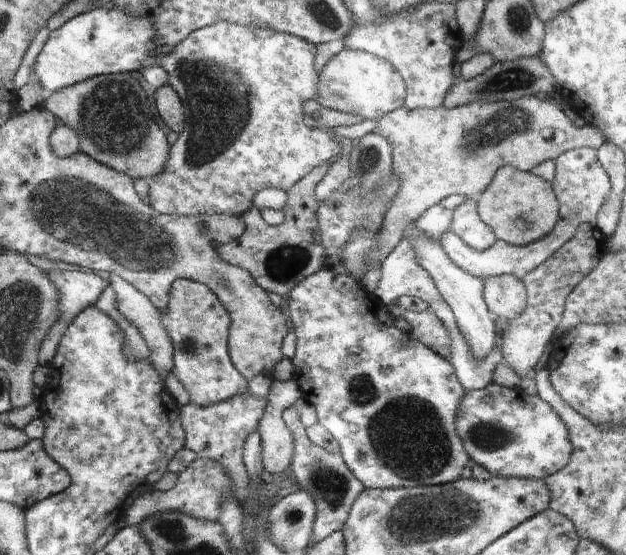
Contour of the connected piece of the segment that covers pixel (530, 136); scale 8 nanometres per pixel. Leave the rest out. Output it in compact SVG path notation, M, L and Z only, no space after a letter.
M525 96L511 101L475 102L456 108L441 105L439 108L412 110L403 105L380 115L376 119L377 126L373 132L382 135L389 142L392 168L400 180L400 188L385 212L376 249L368 254L366 262L379 265L402 238L403 230L408 224L419 219L428 207L439 203L443 197L449 197L453 193L475 197L483 193L499 167L513 165L521 171L531 171L535 165L547 159L556 160L563 152L584 147L598 150L606 142L603 132L597 126L589 123L583 127L575 126L551 97L547 99L542 96Z

